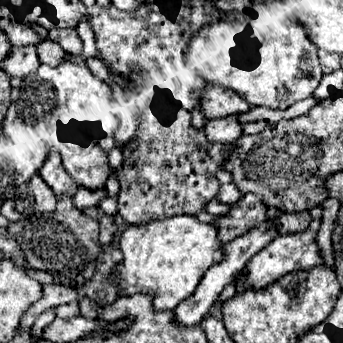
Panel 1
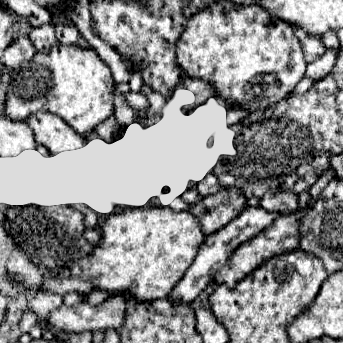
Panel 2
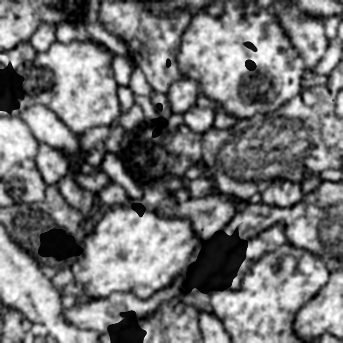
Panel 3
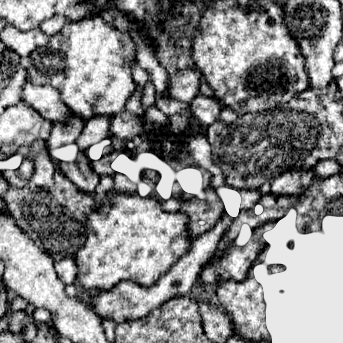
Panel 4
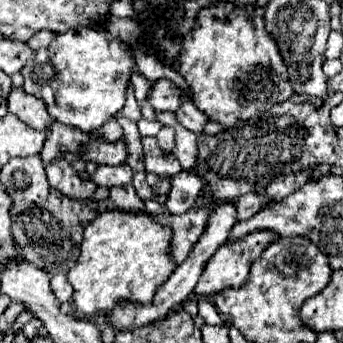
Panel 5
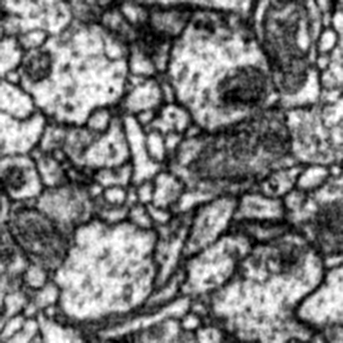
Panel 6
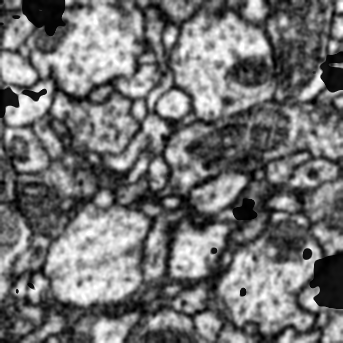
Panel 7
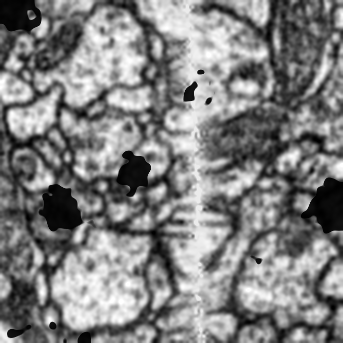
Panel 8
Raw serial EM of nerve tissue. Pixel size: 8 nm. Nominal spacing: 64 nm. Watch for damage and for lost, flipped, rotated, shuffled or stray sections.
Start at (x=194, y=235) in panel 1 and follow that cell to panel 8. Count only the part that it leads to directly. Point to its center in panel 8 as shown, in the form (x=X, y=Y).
(x=101, y=284)

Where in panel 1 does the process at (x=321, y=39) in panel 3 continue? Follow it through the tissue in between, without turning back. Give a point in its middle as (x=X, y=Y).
(x=330, y=63)

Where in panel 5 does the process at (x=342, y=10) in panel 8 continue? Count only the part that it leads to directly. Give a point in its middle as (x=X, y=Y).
(x=334, y=48)

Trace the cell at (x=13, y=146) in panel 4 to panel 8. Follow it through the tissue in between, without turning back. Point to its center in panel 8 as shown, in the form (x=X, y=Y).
(x=24, y=124)

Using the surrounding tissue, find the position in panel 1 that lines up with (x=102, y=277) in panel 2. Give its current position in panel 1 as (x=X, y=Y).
(x=115, y=286)

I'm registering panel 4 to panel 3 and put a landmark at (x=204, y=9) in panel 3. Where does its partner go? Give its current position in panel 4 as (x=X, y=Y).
(x=218, y=0)

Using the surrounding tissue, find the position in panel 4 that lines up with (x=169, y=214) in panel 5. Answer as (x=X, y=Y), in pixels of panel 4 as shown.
(x=175, y=203)

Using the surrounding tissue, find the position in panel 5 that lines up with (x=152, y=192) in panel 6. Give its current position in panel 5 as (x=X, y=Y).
(x=161, y=191)

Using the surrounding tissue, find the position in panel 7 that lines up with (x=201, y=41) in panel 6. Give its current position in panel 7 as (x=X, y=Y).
(x=210, y=26)

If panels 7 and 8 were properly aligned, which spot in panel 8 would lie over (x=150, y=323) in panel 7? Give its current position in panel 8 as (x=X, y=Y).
(x=162, y=340)

